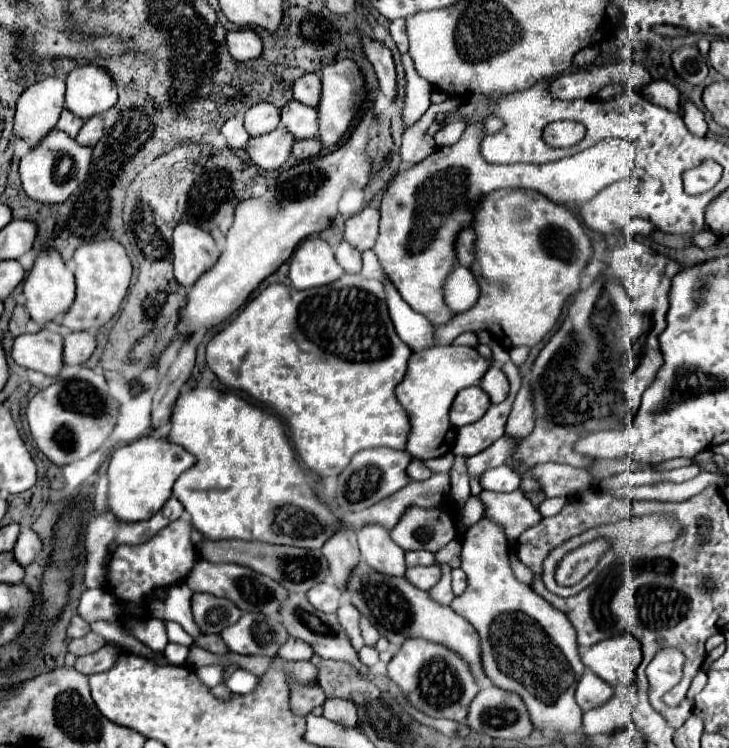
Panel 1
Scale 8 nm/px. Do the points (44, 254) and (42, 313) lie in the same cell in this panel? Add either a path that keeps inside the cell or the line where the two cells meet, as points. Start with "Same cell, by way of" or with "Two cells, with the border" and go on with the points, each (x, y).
Same cell, by way of (42, 289), (40, 306)

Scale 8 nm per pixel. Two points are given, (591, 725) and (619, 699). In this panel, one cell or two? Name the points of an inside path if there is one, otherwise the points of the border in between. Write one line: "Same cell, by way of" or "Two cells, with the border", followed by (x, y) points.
Same cell, by way of (609, 717)

